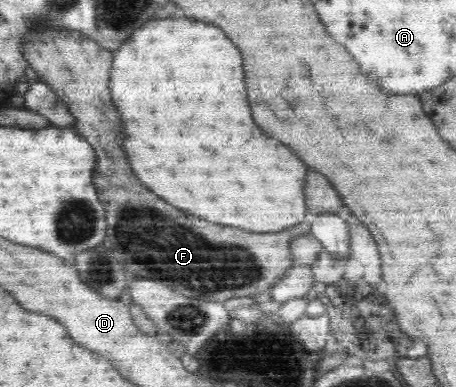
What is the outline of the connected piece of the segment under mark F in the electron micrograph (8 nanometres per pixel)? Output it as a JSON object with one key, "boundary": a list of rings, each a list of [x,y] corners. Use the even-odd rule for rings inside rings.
{"boundary":[[[53,30],[33,32],[29,34],[29,42],[25,42],[24,60],[29,62],[38,80],[47,83],[67,106],[74,119],[71,127],[87,139],[96,151],[92,183],[96,186],[106,212],[107,246],[119,252],[119,260],[131,276],[145,276],[145,278],[157,278],[163,283],[169,282],[169,286],[175,286],[177,290],[181,288],[181,292],[189,290],[189,296],[199,296],[207,302],[223,303],[229,298],[265,294],[265,291],[278,283],[293,266],[291,242],[297,237],[310,233],[310,220],[275,234],[253,234],[239,228],[233,230],[231,226],[217,226],[207,220],[195,218],[187,212],[183,214],[183,210],[167,204],[163,198],[147,190],[123,156],[124,123],[121,112],[117,111],[112,103],[109,88],[114,53],[103,50],[97,44],[97,41],[85,36],[85,33],[65,34],[65,30],[57,30],[57,34],[53,34]]]}

